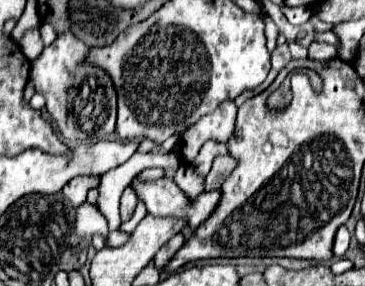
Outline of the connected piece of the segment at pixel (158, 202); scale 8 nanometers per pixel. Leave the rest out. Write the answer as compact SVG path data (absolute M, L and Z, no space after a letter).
M137 179L131 181L131 187L137 191L139 199L145 201L147 213L153 217L179 217L187 223L191 231L195 231L221 201L221 189L217 191L203 191L195 199L183 195L173 179L157 179L149 183L139 183Z

